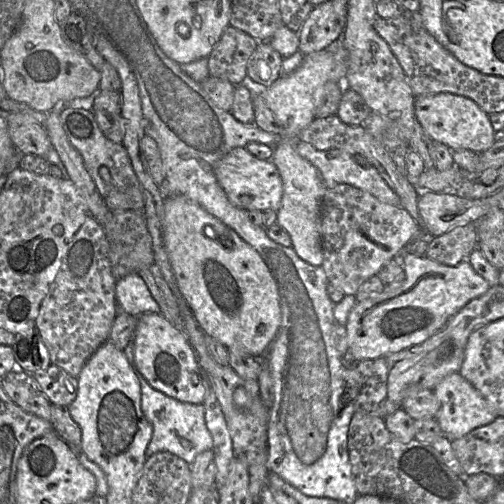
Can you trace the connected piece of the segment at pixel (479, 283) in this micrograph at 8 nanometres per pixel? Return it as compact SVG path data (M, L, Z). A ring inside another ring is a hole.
M408 253L403 256L401 267L406 273L405 282L401 287L388 289L385 285L382 292L357 302L350 311L345 327L348 354L352 361L374 359L421 344L440 331L447 321L470 300L484 294L490 287L488 281L473 269L468 260L463 260L456 265L445 265L427 256Z

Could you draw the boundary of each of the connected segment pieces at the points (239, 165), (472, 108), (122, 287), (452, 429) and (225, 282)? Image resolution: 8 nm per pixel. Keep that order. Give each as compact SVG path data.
M245 148L229 151L214 165L216 179L229 201L235 207L246 211L278 211L281 205L283 185L277 167L271 160L260 160Z
M448 92L416 96L415 116L425 132L434 141L444 143L451 151L471 150L482 153L495 142L495 130L484 112L472 99Z
M136 273L122 277L116 283L116 302L119 310L140 317L145 313L160 313L160 307L145 281Z
M451 373L444 377L433 389L440 402L440 409L435 415L443 436L454 441L473 429L491 423L498 416L487 403L481 393L459 373Z
M179 194L164 199L163 237L180 293L203 332L226 346L229 353L263 358L278 334L282 312L277 285L260 254L219 219Z

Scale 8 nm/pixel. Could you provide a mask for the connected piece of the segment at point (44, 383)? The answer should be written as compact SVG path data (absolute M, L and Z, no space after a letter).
M50 365L45 373L34 375L40 389L51 403L69 407L78 392L78 379L56 365Z

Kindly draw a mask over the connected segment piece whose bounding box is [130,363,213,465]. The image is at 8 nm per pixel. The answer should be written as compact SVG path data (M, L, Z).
M133 363L130 365L140 382L142 412L153 427L146 456L150 457L157 452L168 451L191 465L199 453L212 450L213 438L205 423L204 405L182 402L152 388L137 367L133 366Z

